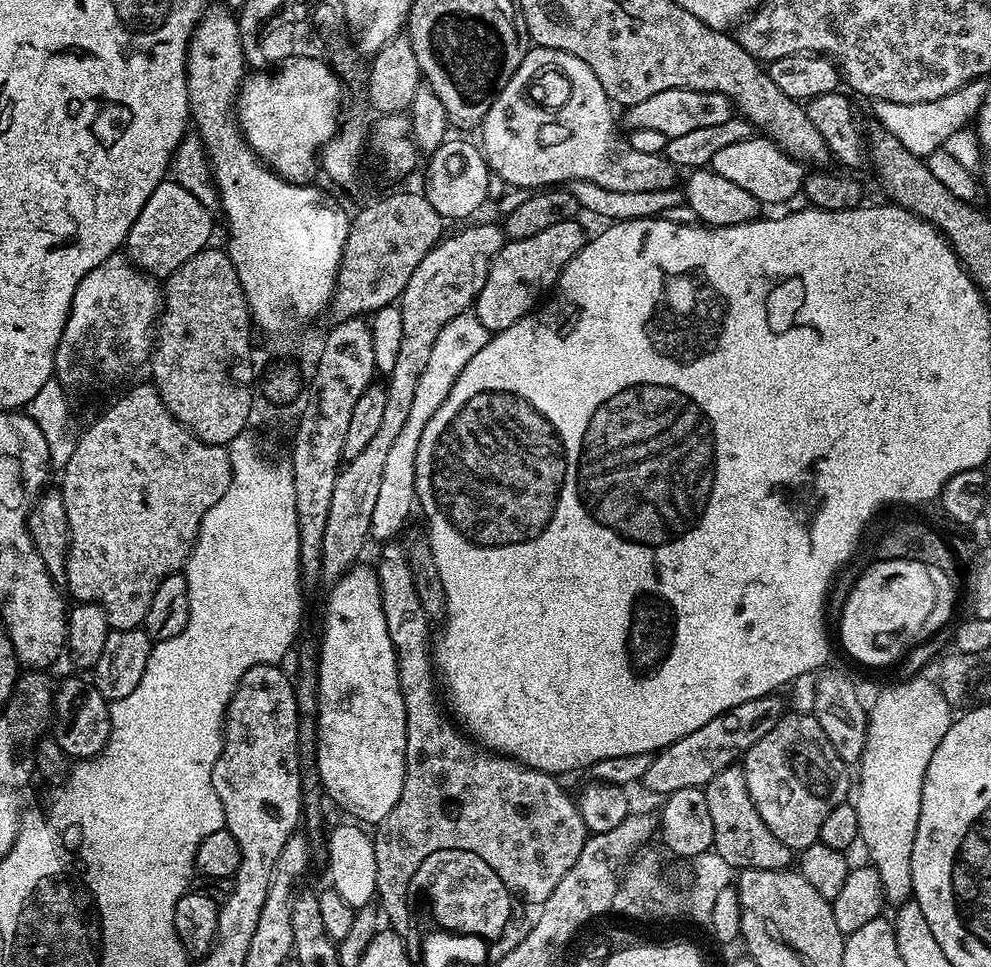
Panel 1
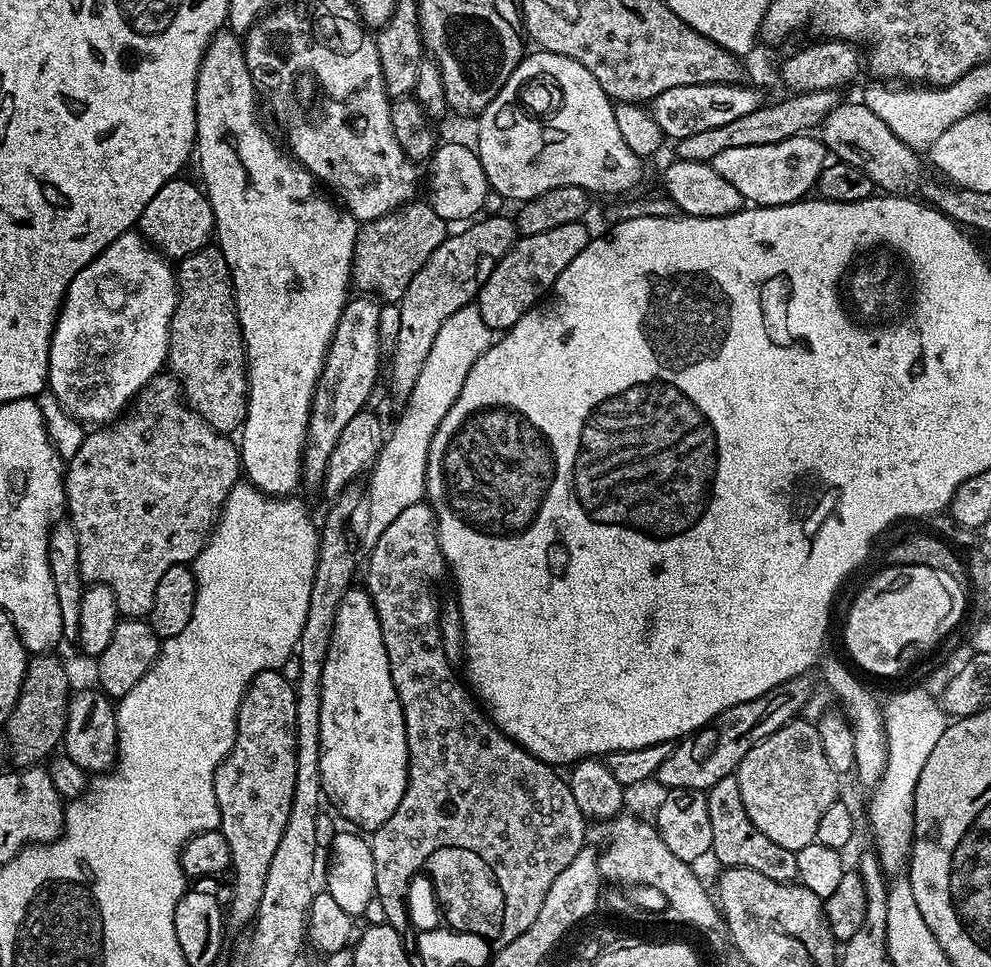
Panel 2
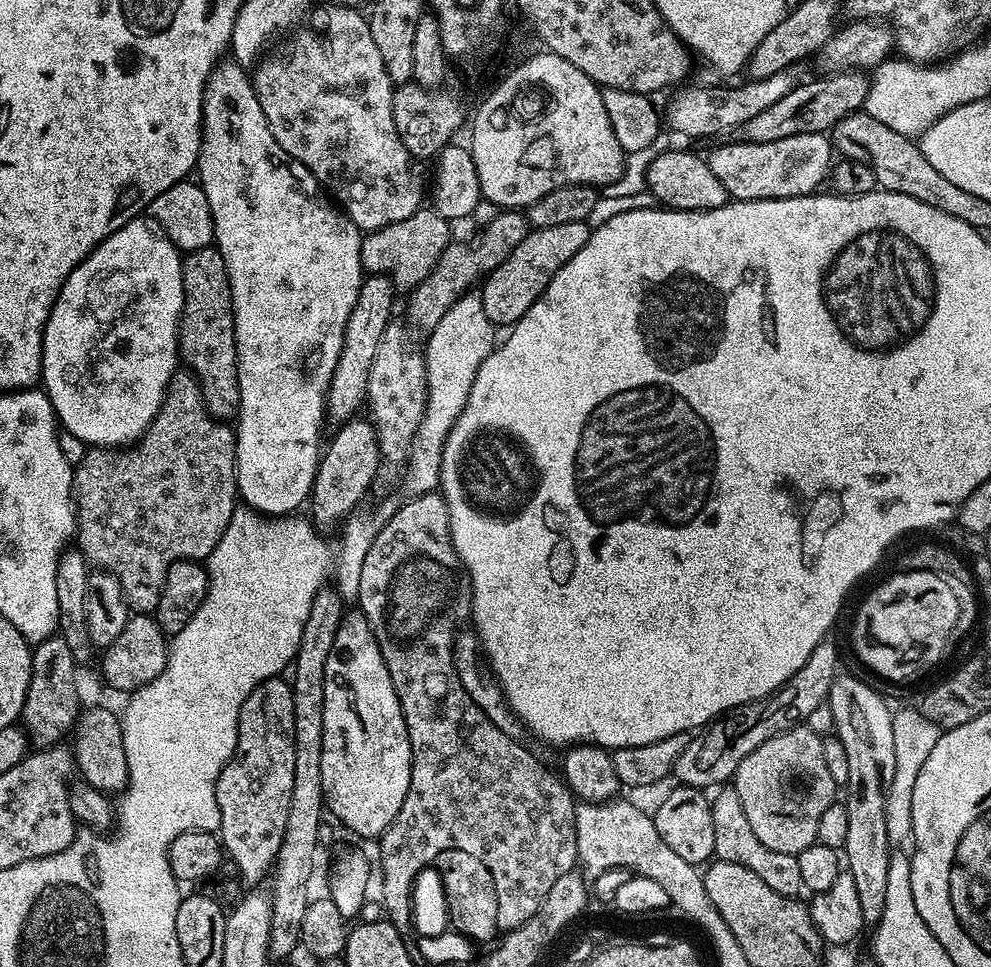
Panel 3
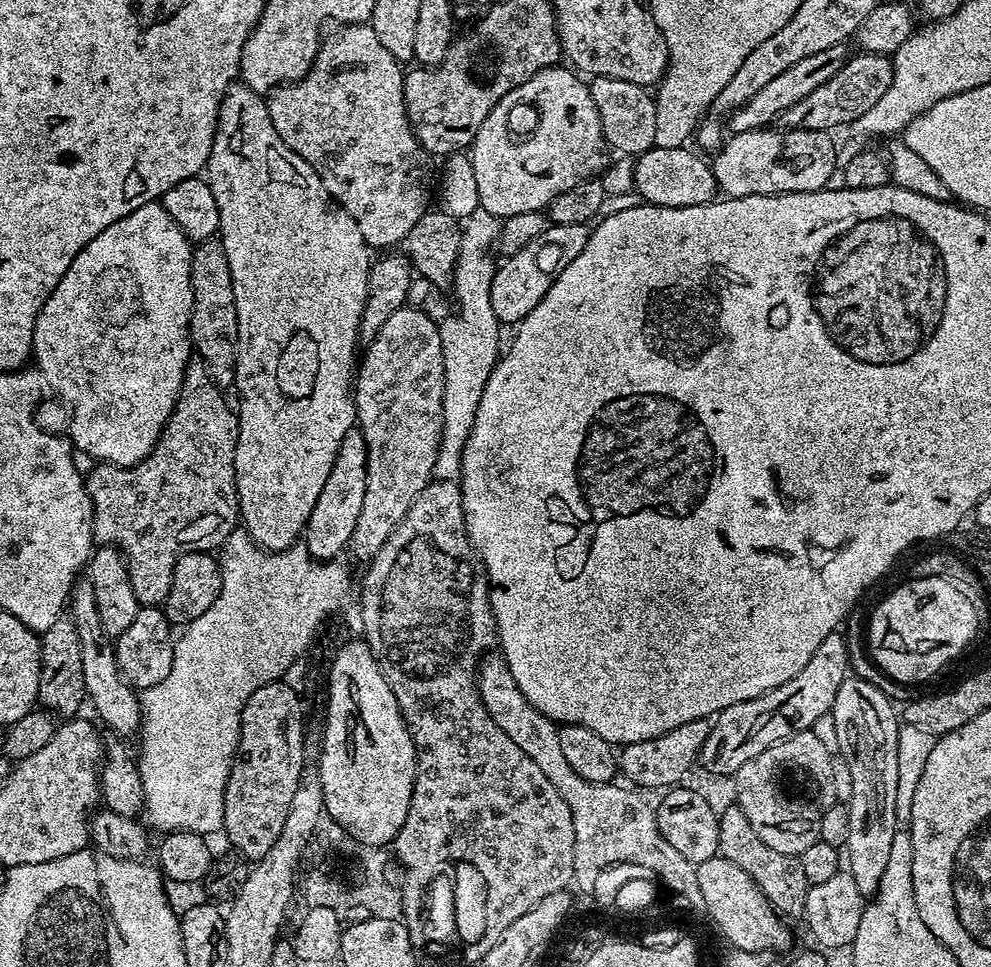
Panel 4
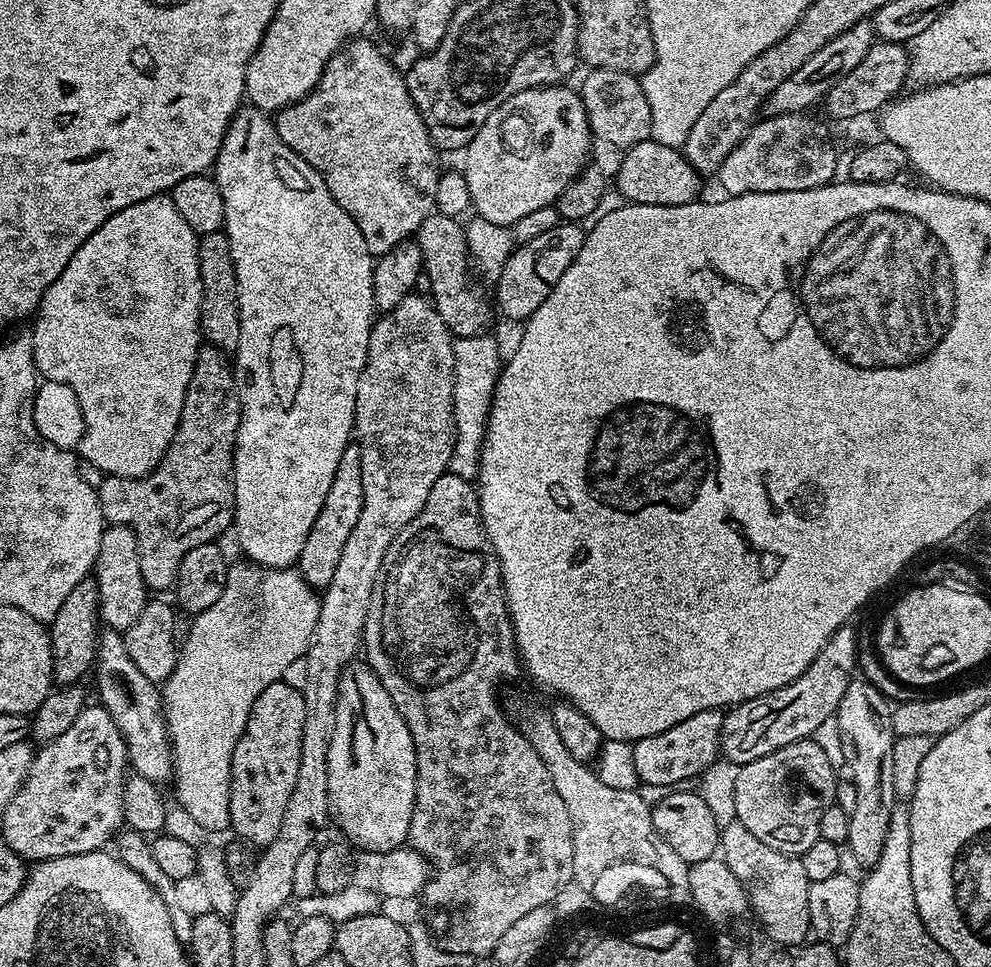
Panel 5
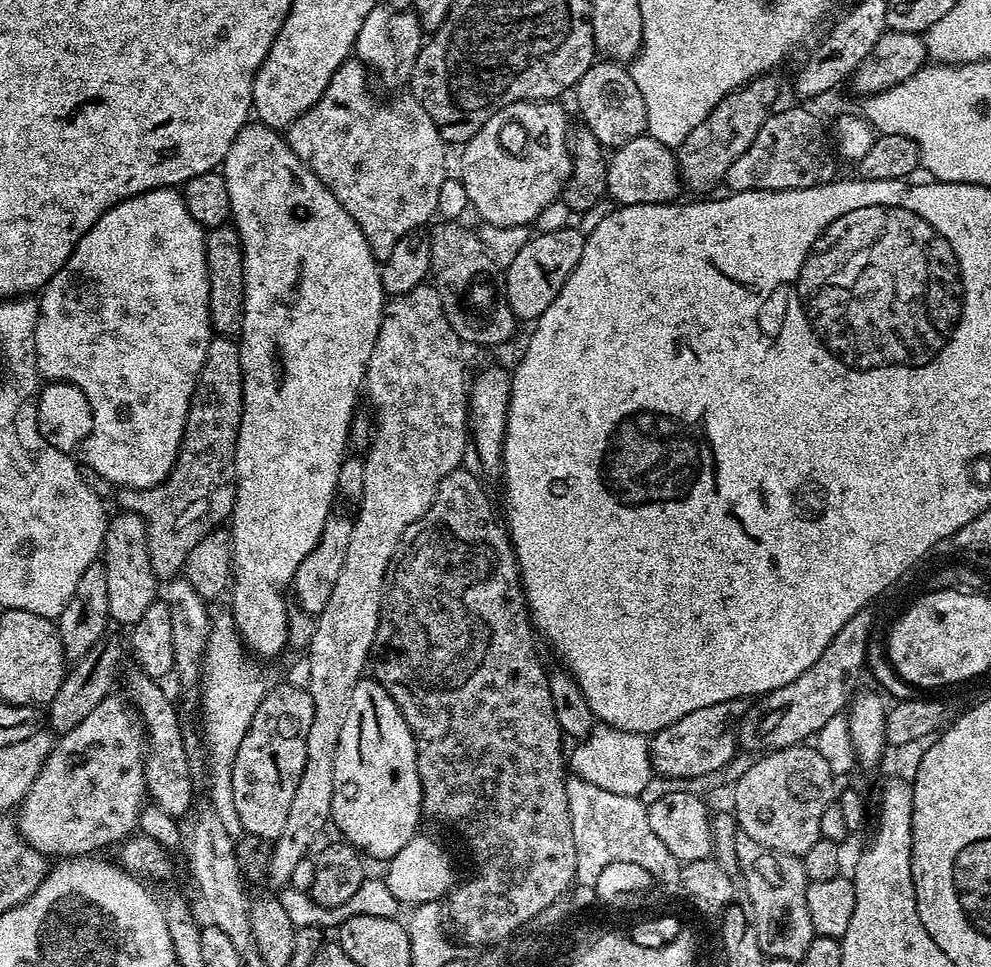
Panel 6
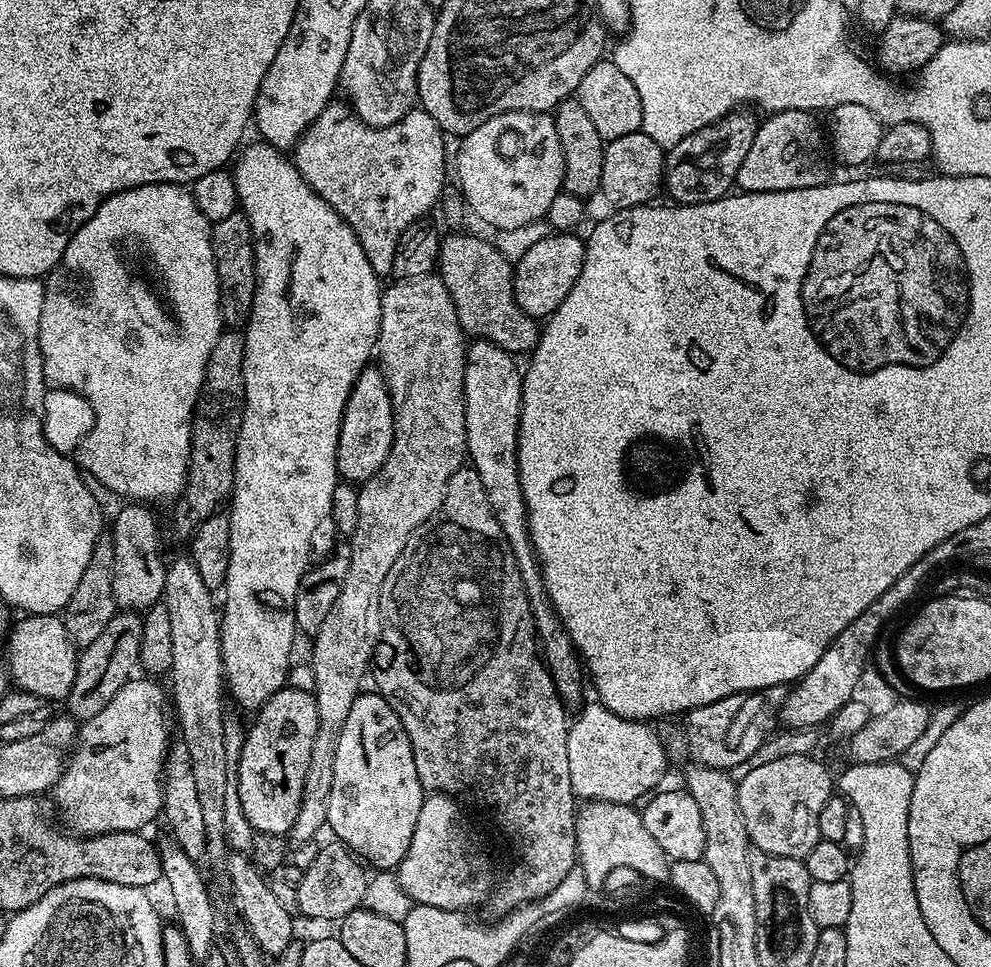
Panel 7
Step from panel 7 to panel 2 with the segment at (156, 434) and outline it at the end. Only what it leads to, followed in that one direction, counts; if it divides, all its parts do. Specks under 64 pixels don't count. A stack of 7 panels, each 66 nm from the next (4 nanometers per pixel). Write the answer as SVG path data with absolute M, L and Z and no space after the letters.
M139 231L124 232L70 282L50 342L48 388L76 420L88 426L112 423L135 401L141 390L165 371L170 326L178 289L173 265L151 247Z

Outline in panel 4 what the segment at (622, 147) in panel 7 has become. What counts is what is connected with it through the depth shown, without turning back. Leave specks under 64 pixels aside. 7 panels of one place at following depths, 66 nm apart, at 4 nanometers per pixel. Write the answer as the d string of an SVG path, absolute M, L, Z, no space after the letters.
M654 146L635 157L636 169L632 172L632 180L636 183L633 184L635 192L642 196L644 203L657 204L660 208L685 208L710 204L717 199L718 187L711 163L699 151L689 148Z

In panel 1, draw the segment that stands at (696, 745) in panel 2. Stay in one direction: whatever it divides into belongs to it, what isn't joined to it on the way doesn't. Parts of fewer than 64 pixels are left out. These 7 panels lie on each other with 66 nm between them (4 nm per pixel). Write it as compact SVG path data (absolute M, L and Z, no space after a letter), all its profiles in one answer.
M773 694L742 702L718 714L718 718L710 718L710 722L694 730L694 734L686 734L686 738L678 738L678 742L669 748L660 749L652 756L644 775L646 788L654 790L661 798L669 796L674 790L703 788L710 782L710 778L714 778L714 774L733 767L750 750L750 746L758 742L758 738L766 738L766 734L778 726L778 722L786 715L786 700L782 697Z

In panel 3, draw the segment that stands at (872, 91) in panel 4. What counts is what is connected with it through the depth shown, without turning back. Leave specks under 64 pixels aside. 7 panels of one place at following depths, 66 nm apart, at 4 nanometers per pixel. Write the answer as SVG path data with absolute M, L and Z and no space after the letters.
M863 71L837 72L818 78L820 79L812 78L804 84L799 84L781 101L744 122L734 130L735 139L739 142L766 144L789 136L827 133L842 117L859 111L866 102L870 80Z

